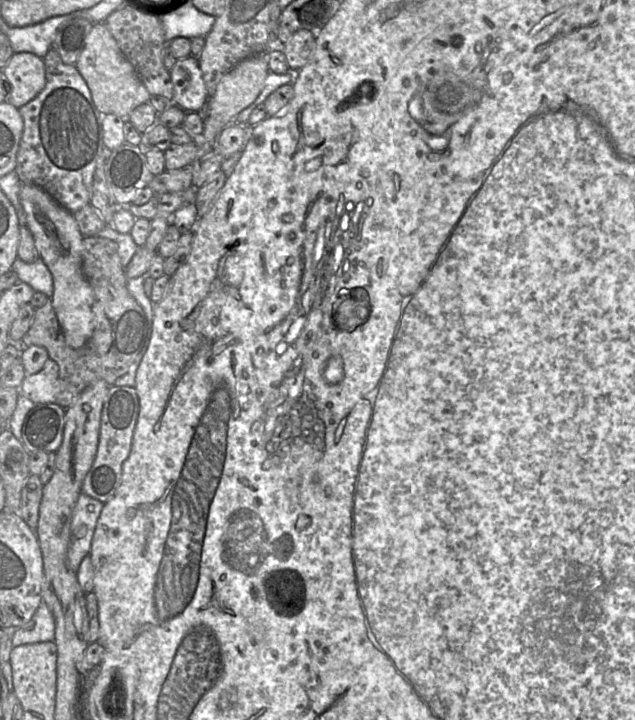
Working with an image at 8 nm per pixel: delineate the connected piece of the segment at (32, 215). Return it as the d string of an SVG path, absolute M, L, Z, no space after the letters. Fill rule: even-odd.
M22 184L19 200L40 258L53 277L54 292L51 299L65 341L71 348L79 349L90 339L94 330L94 294L82 271L84 236L79 231L73 213L60 206L40 187Z

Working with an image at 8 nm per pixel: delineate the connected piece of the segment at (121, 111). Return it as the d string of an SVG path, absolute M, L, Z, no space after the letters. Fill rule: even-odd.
M104 22L93 24L74 66L86 82L92 100L102 115L114 114L127 119L136 107L149 102L151 98L135 68L123 55Z

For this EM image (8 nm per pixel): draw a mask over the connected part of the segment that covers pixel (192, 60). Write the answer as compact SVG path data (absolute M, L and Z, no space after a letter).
M192 55L177 59L170 70L170 76L174 86L172 103L186 113L203 112L208 101L208 92L198 59Z

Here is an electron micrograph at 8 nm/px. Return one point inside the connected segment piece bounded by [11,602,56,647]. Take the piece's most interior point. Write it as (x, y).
(41, 628)

